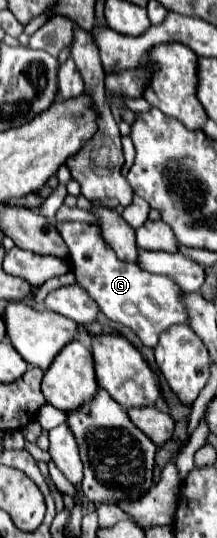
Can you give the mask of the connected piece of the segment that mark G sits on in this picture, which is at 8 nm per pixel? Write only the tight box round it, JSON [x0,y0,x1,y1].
[56,223,188,347]

